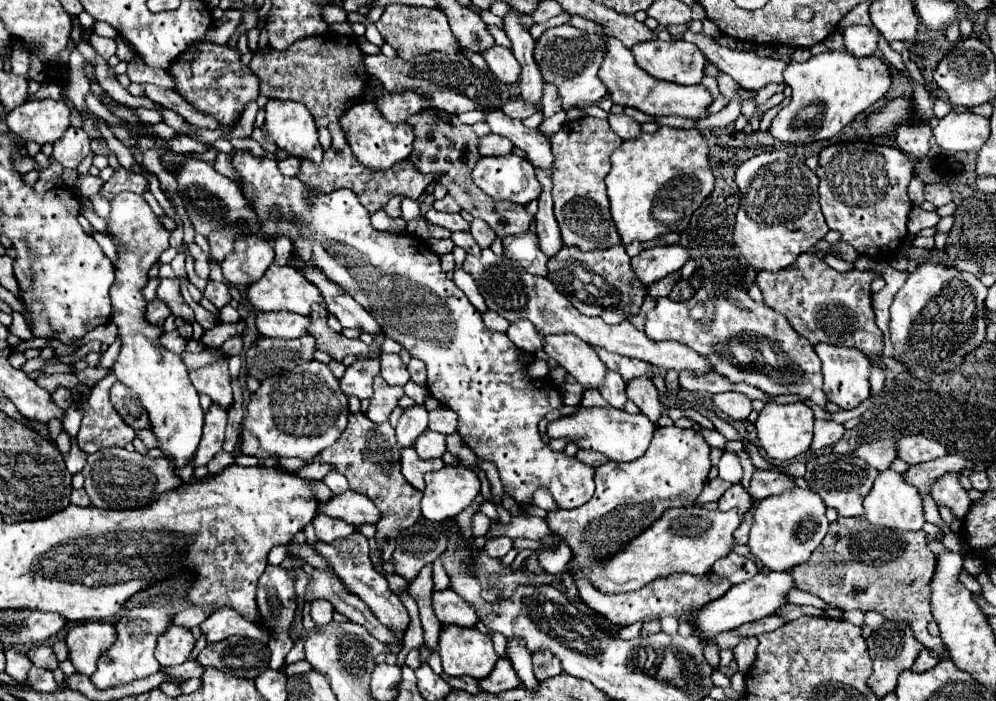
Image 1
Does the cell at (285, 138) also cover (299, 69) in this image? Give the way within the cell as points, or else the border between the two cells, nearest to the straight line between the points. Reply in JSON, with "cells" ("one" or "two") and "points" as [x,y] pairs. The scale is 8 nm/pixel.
{"cells":"two","points":[[269,99],[291,100],[292,102],[302,103],[302,106],[309,109],[309,113],[313,116],[315,125],[318,128]]}

